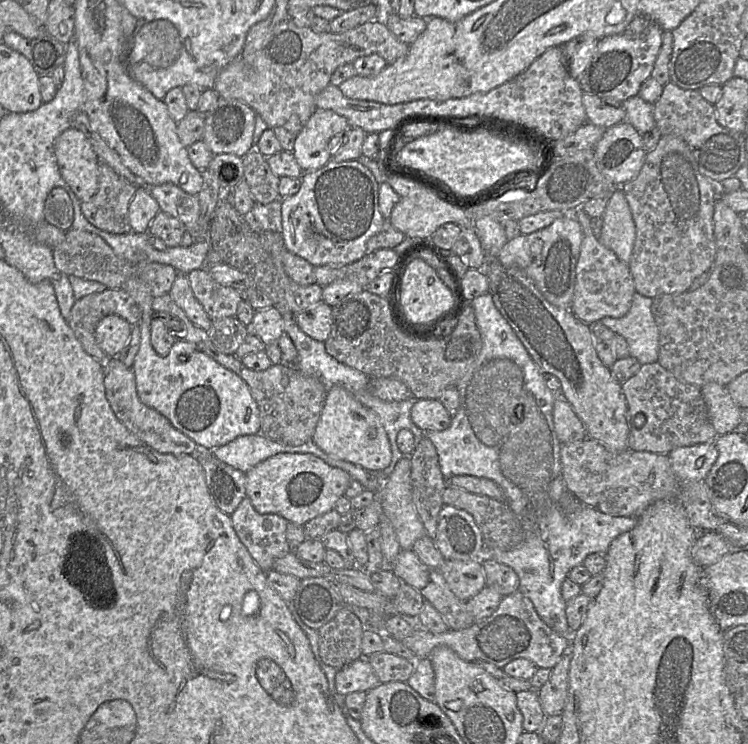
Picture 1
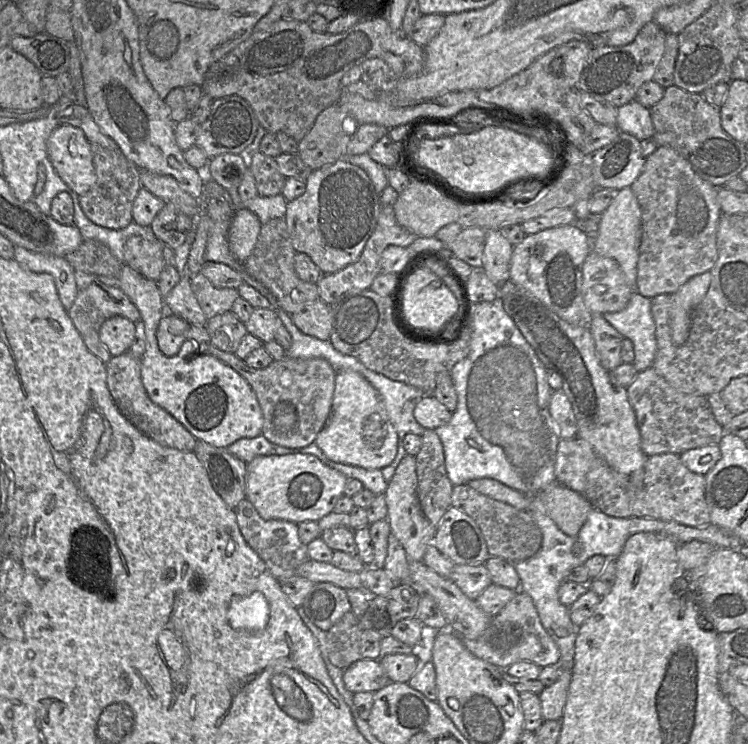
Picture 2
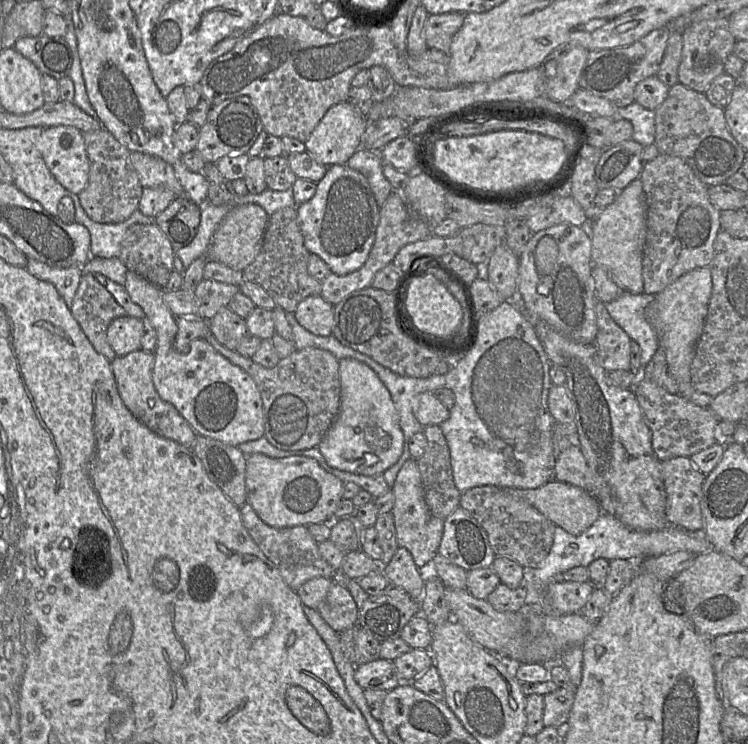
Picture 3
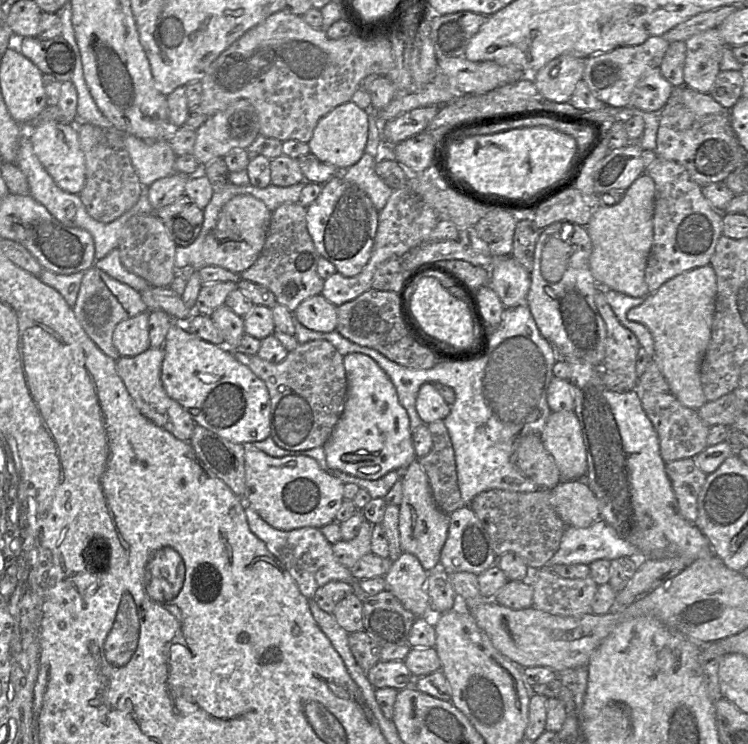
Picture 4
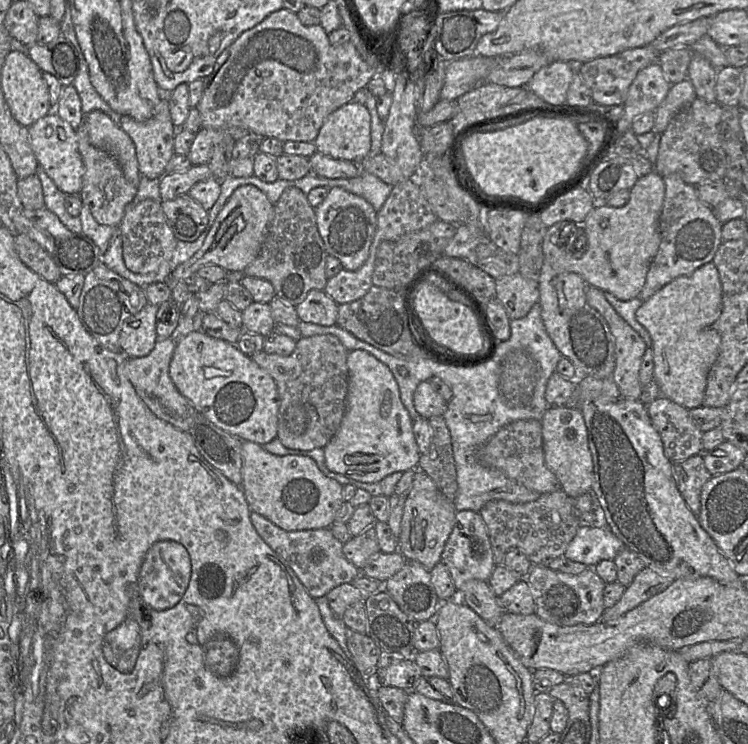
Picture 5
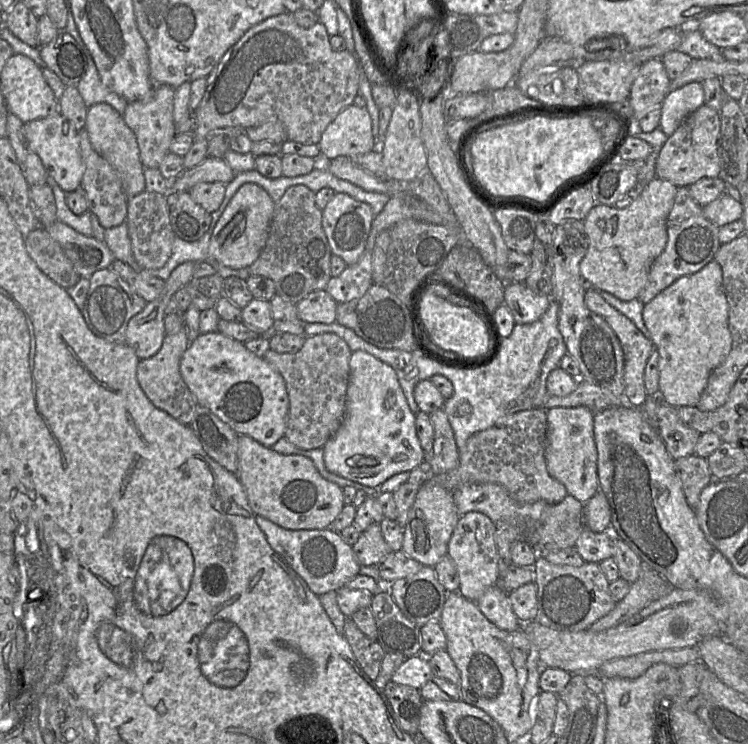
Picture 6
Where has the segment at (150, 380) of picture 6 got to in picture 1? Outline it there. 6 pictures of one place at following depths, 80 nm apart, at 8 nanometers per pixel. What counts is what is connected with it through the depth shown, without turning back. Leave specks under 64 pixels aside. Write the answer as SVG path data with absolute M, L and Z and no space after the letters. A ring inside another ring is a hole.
M116 357L108 358L103 365L105 394L116 417L145 444L160 453L174 455L197 454L198 445L176 429L171 422L139 398L132 367L127 367Z

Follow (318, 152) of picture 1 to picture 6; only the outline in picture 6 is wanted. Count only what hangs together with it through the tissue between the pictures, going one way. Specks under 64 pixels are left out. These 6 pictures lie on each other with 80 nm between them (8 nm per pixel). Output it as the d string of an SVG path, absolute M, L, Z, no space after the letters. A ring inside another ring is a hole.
M354 104L344 108L328 125L322 134L318 146L322 161L333 160L338 157L353 157L374 150L375 140L372 133L372 120L366 107Z

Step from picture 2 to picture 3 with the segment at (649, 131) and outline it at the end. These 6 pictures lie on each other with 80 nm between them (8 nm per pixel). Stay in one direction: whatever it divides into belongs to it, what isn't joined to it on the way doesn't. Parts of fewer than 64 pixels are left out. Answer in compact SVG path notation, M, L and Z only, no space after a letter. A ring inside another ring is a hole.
M633 102L624 108L618 108L617 118L625 119L632 123L632 140L643 147L654 143L655 110L648 110L637 102Z

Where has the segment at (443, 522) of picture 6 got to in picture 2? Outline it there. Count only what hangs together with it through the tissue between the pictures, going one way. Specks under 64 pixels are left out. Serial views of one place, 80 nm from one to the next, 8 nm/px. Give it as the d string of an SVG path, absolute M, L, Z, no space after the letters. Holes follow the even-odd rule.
M407 454L402 458L393 477L388 482L384 496L391 533L401 543L409 560L422 561L427 547L433 544L436 527L426 518L419 504L414 456Z

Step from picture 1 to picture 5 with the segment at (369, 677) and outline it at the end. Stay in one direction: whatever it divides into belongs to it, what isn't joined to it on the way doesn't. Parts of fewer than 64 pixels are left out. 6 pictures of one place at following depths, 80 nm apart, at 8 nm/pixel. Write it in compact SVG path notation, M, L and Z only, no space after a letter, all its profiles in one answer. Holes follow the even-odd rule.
M412 658L392 664L377 673L377 680L382 686L396 687L407 692L415 691L421 677L420 669Z

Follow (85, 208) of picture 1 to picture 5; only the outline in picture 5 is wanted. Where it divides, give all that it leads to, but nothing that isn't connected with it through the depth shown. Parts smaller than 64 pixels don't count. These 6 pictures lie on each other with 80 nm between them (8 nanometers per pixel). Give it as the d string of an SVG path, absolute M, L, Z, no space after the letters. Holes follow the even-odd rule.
M84 120L76 129L76 136L84 163L82 188L79 193L82 203L88 207L97 223L118 227L123 219L126 206L133 201L138 187L126 179L119 163L111 155L92 145Z

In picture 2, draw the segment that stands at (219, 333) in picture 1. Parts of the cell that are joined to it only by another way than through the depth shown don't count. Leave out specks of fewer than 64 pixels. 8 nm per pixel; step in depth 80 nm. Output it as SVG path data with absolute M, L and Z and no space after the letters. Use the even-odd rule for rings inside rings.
M232 310L209 318L206 329L211 343L222 351L235 353L243 337L248 333L246 324Z

